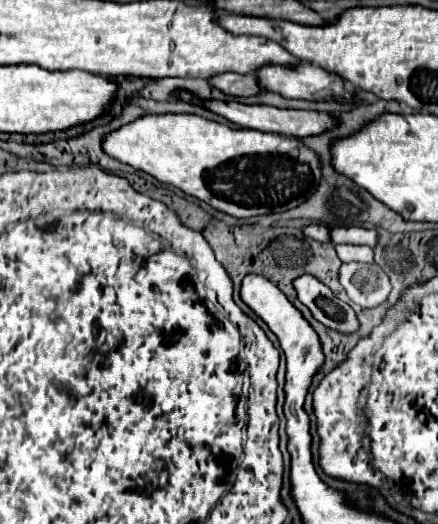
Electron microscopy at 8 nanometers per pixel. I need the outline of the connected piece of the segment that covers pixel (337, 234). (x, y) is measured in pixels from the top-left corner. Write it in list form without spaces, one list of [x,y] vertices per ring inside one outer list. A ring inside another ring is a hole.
[[[333,228],[331,230],[331,242],[333,244],[367,244],[375,246],[377,244],[377,232],[375,230],[365,230],[365,228]]]

